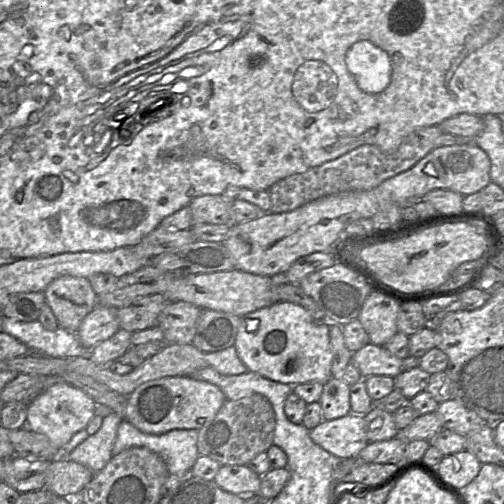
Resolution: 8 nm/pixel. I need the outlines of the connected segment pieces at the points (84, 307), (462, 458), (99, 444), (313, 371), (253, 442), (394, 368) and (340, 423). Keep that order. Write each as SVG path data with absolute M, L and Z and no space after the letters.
M60 276L46 287L44 294L59 326L73 333L97 303L97 295L84 277Z
M465 449L445 455L437 467L446 481L464 488L478 475L481 465L478 458Z
M102 404L96 405L95 414L103 417L99 430L88 436L86 440L64 457L97 474L113 457L112 449L122 418L113 412L110 407Z
M279 301L240 316L234 346L249 371L272 381L297 385L326 383L332 377L330 326L314 320L310 312L298 304Z
M261 394L239 400L226 400L216 416L198 430L199 455L223 465L248 465L261 452L273 445L276 418L270 401Z
M369 343L352 354L351 362L359 369L362 378L373 375L396 377L402 372L402 360L384 346Z
M349 413L333 420L323 420L309 431L312 441L339 461L355 457L369 443L364 430L364 416Z

